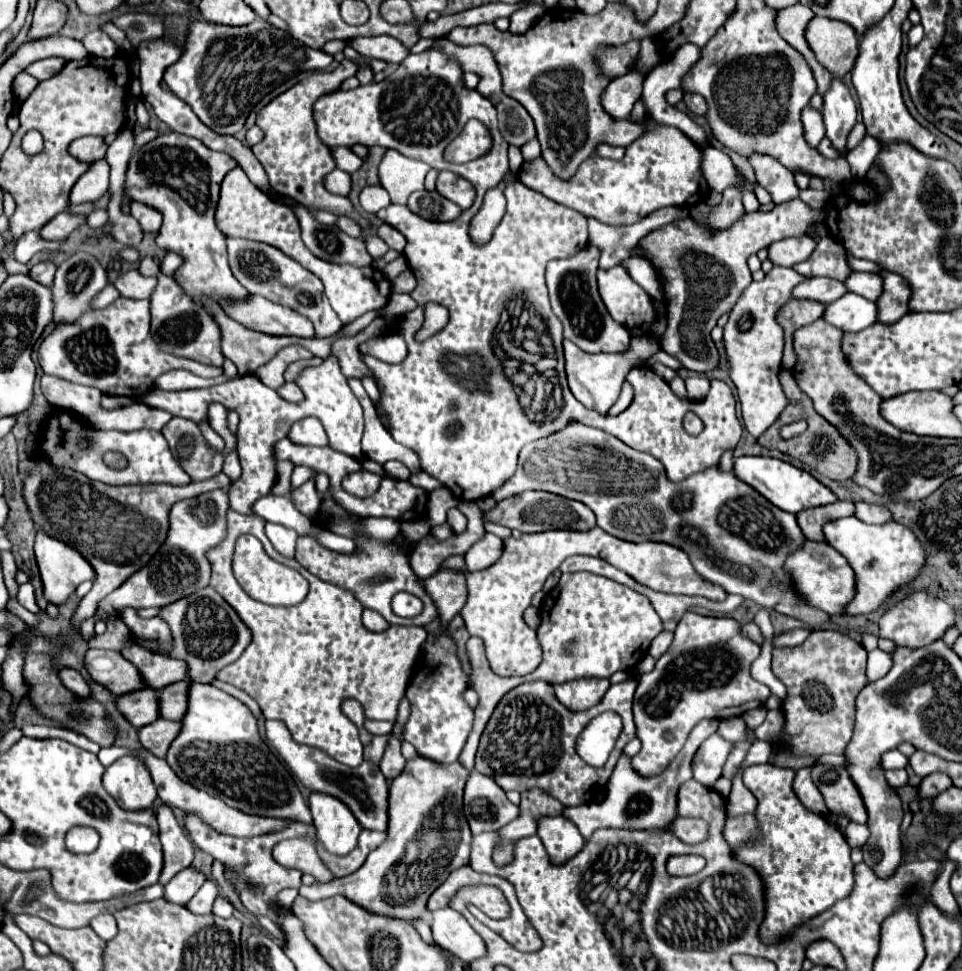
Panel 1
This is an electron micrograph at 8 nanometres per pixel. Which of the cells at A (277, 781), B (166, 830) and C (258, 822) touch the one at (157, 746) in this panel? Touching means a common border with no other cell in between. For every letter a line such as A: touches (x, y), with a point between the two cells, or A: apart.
A: touches (174, 739)
B: apart
C: touches (154, 754)

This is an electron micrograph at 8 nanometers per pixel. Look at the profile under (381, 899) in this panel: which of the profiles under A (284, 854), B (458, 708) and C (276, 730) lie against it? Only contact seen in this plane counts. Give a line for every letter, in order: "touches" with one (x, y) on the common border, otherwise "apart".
A: touches (324, 882)
B: touches (436, 761)
C: touches (388, 807)

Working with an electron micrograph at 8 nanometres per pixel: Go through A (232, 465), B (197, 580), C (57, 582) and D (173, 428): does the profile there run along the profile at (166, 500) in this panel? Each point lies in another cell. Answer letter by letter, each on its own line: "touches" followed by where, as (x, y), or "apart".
A: touches (227, 475)
B: touches (163, 542)
C: touches (73, 547)
D: touches (206, 478)

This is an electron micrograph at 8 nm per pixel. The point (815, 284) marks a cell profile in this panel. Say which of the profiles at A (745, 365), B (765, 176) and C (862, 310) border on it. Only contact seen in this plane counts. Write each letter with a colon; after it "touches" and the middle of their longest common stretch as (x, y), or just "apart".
A: touches (796, 285)
B: apart
C: touches (837, 298)

